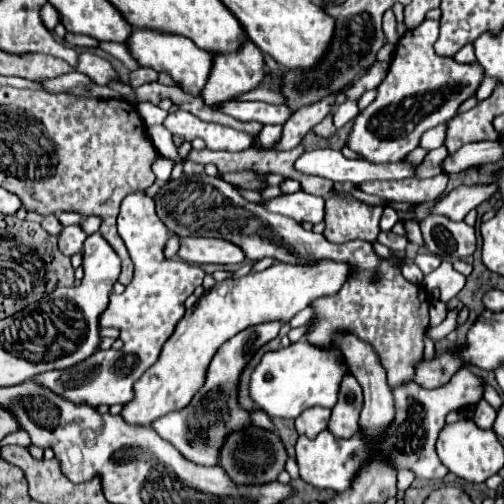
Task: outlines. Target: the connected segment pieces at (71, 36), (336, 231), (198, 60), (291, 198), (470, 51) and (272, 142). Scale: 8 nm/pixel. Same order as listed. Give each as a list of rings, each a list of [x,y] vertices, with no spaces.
[[[67,33],[65,35],[65,41],[71,45],[71,47],[99,47],[99,41],[89,37],[89,35],[77,35],[77,33]]]
[[[355,197],[329,199],[323,235],[331,243],[345,243],[353,239],[375,241],[380,233],[379,222],[383,206],[363,205]]]
[[[135,29],[131,35],[131,41],[127,41],[131,55],[139,61],[141,67],[151,67],[155,71],[163,71],[173,77],[173,81],[181,87],[181,91],[201,97],[205,83],[209,79],[209,73],[213,69],[213,55],[209,51],[199,49],[191,39],[179,37],[179,35],[163,35],[147,29]]]
[[[305,191],[263,199],[259,205],[271,213],[291,217],[297,223],[321,223],[325,219],[325,201]]]
[[[467,43],[465,47],[461,47],[461,49],[455,53],[455,59],[457,59],[459,63],[471,63],[471,61],[475,61],[473,43]]]
[[[265,125],[263,131],[259,133],[259,143],[265,149],[273,149],[281,141],[281,133],[283,133],[283,125]]]

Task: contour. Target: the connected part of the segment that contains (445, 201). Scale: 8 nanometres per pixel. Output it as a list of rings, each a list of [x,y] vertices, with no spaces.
[[[493,183],[491,185],[459,185],[451,193],[435,201],[435,205],[431,207],[431,213],[445,215],[451,221],[463,221],[463,217],[471,209],[487,201],[493,193],[497,193],[497,187]]]

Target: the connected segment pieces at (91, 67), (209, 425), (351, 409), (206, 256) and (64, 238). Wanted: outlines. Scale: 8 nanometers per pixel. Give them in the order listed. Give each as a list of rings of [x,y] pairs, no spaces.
[[[79,53],[79,61],[77,61],[75,69],[89,75],[97,85],[107,85],[109,79],[117,77],[117,73],[109,65],[109,61],[101,59],[101,57],[93,55],[93,53]]]
[[[269,321],[269,323],[247,327],[235,337],[231,337],[215,353],[215,359],[207,369],[207,381],[199,391],[199,395],[195,397],[195,401],[191,401],[191,407],[165,415],[163,419],[153,423],[153,429],[165,441],[169,441],[185,459],[191,459],[193,463],[199,463],[199,465],[217,465],[217,453],[219,453],[219,447],[223,445],[225,435],[251,425],[249,411],[237,405],[239,373],[251,359],[253,351],[257,351],[261,345],[277,337],[279,329],[281,329],[281,321]]]
[[[349,373],[339,385],[339,399],[333,407],[329,429],[333,435],[349,439],[359,429],[359,411],[363,405],[363,391],[359,381]]]
[[[185,237],[181,239],[179,257],[187,263],[203,265],[239,265],[245,261],[245,253],[235,243],[227,239],[213,239],[213,237]]]
[[[69,225],[69,227],[63,227],[61,235],[59,235],[59,249],[65,253],[65,255],[75,255],[81,251],[83,247],[83,241],[85,241],[87,233],[81,229],[81,225]]]

